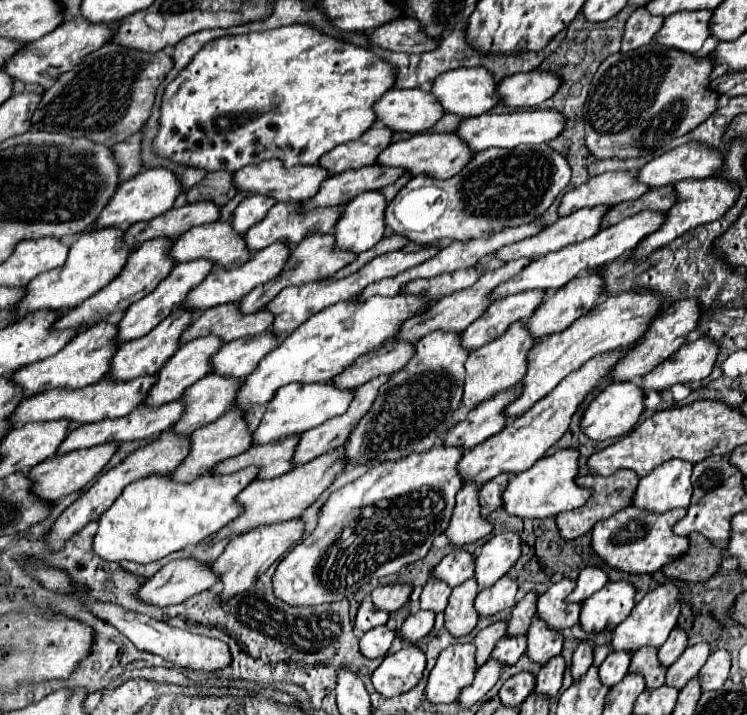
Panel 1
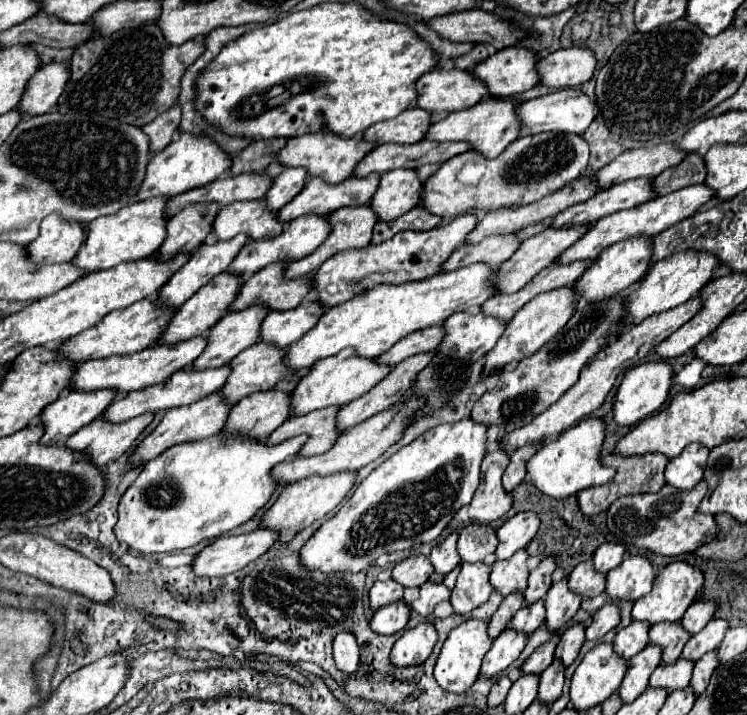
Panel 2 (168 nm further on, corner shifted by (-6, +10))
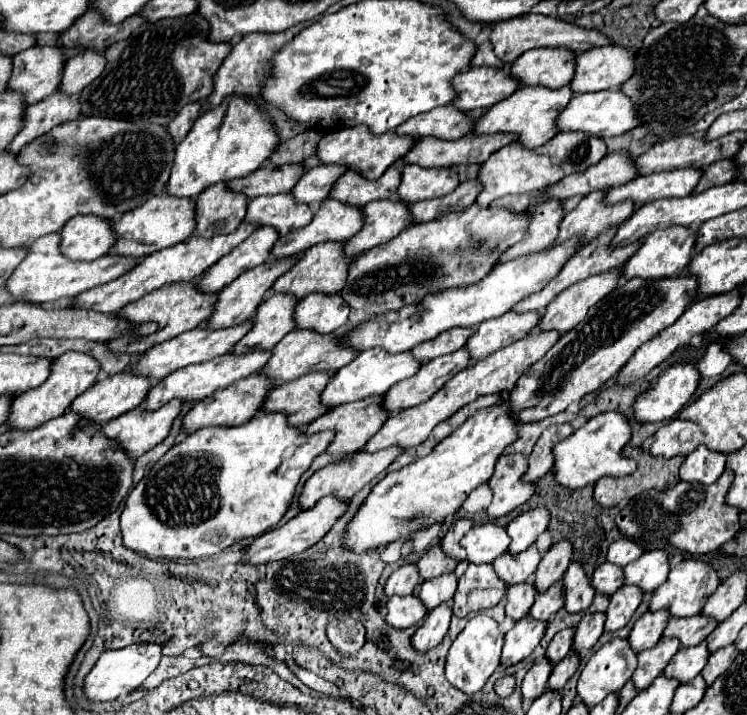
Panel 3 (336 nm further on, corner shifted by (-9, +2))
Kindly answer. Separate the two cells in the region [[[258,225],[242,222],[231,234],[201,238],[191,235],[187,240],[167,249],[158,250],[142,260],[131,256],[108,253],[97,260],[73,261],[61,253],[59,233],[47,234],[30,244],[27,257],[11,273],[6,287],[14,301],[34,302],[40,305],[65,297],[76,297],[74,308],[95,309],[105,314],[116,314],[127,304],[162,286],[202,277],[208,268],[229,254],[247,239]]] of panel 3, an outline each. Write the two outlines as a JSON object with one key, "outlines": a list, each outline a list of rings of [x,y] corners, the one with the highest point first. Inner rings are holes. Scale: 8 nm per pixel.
{"outlines":[[[[242,222],[235,232],[231,234],[215,235],[212,238],[201,238],[201,236],[191,235],[187,240],[174,244],[167,249],[158,250],[149,256],[145,256],[138,266],[123,274],[120,278],[111,280],[102,286],[96,286],[76,296],[74,308],[95,309],[95,311],[105,314],[116,314],[125,308],[127,304],[136,302],[143,295],[153,292],[162,286],[180,281],[194,280],[202,277],[208,268],[215,262],[219,262],[223,256],[229,254],[243,240],[247,239],[258,225],[249,222]]],[[[59,233],[47,234],[30,244],[27,257],[11,273],[6,287],[14,301],[34,302],[40,305],[65,297],[76,297],[96,286],[107,284],[133,270],[141,259],[108,253],[97,260],[73,261],[61,253],[61,236]]]]}

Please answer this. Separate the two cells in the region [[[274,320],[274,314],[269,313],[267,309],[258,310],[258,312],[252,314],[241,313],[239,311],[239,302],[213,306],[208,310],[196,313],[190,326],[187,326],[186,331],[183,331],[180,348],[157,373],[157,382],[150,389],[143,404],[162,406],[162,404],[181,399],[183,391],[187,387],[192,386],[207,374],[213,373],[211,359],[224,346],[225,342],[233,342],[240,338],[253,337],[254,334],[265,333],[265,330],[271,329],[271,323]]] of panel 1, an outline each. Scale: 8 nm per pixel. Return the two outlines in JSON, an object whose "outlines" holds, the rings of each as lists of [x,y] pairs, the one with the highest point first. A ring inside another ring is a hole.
{"outlines":[[[[239,302],[213,306],[196,313],[190,326],[183,331],[180,341],[186,343],[206,335],[216,335],[224,343],[233,342],[240,338],[253,337],[254,334],[265,333],[265,330],[271,329],[274,320],[274,314],[269,313],[267,309],[252,314],[241,313]]],[[[206,335],[194,339],[194,341],[181,343],[174,356],[170,357],[170,360],[157,373],[157,382],[150,389],[148,397],[146,397],[143,404],[147,406],[162,406],[162,404],[181,399],[183,391],[187,387],[192,386],[207,374],[213,373],[211,359],[214,358],[222,346],[224,346],[224,342],[216,335]]]]}

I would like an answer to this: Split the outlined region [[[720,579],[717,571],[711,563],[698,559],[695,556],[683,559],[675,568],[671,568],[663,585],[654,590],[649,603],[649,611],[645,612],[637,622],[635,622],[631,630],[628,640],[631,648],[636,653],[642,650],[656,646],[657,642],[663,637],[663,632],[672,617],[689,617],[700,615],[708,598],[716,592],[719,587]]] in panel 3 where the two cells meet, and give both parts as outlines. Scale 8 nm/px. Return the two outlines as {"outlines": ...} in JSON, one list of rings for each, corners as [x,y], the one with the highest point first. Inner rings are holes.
{"outlines":[[[[695,556],[683,559],[675,568],[671,568],[663,585],[654,590],[649,603],[649,611],[656,611],[667,607],[671,617],[689,617],[700,615],[708,598],[716,592],[720,579],[711,563]]],[[[667,607],[648,611],[635,622],[628,640],[636,653],[656,646],[663,637],[663,632],[672,618]]]]}

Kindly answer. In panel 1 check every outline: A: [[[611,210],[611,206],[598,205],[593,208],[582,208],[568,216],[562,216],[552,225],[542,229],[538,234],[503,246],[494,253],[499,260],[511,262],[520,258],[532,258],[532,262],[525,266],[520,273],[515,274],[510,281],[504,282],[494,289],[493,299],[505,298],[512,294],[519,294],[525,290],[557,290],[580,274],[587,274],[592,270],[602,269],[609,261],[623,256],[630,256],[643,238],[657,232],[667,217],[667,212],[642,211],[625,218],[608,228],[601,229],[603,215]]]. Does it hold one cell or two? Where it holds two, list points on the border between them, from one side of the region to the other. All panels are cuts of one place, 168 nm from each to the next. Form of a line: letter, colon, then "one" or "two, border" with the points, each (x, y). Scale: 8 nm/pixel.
A: two, border (601, 229), (586, 239), (569, 243), (564, 247), (532, 259)

